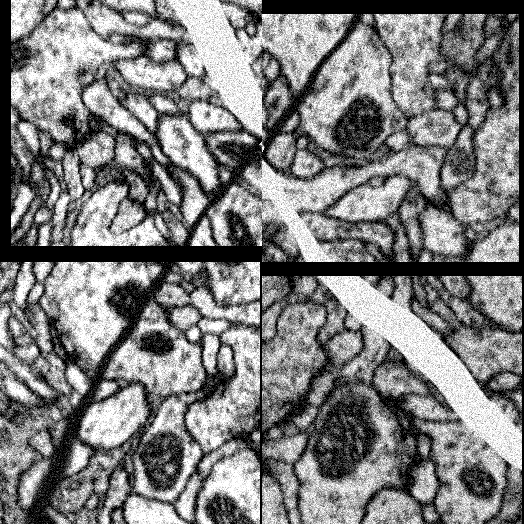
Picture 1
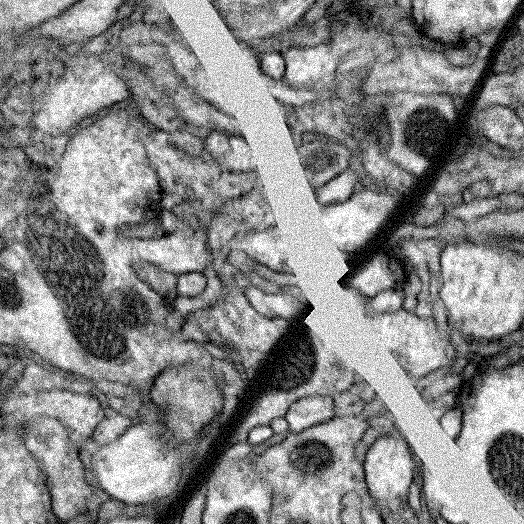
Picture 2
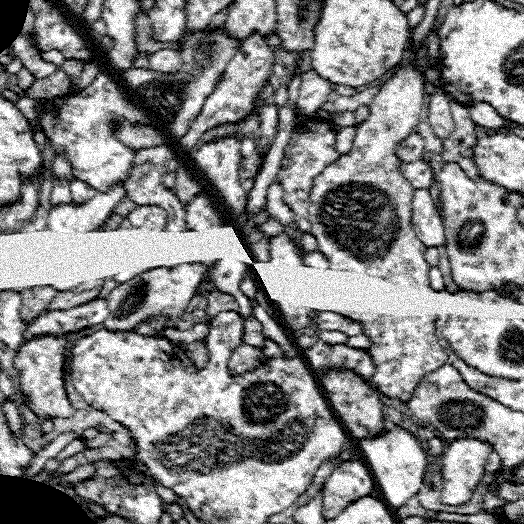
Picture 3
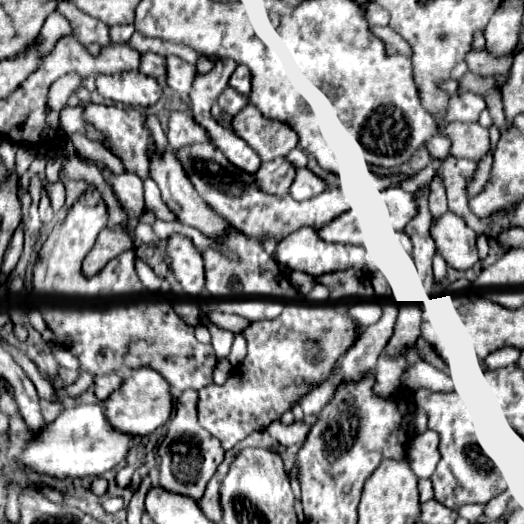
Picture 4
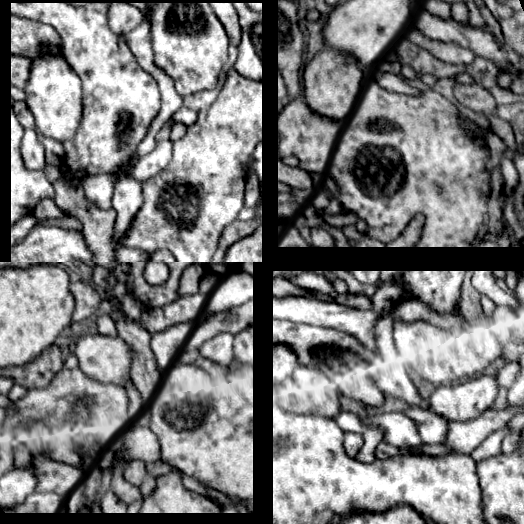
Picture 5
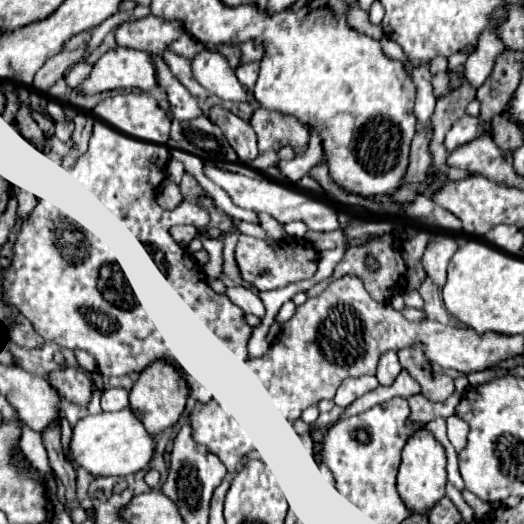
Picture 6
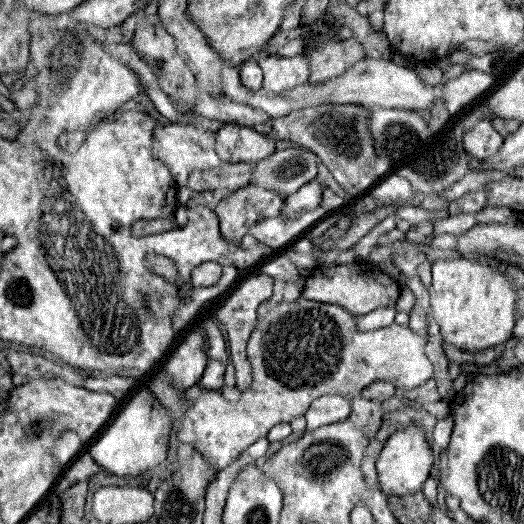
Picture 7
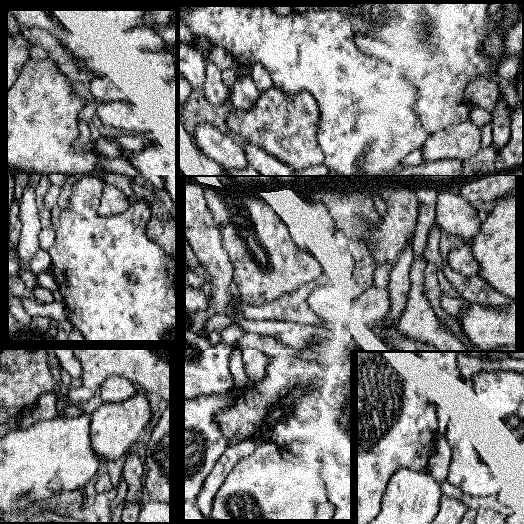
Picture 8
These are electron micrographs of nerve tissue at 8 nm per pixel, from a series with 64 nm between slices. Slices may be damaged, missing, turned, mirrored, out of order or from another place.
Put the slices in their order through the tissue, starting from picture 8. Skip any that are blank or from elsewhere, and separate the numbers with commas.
8, 1, 4, 5, 6, 3, 2, 7

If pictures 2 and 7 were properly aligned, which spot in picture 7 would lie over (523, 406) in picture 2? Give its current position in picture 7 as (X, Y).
(513, 417)

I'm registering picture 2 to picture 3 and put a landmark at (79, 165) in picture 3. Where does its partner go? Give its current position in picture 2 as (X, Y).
(301, 54)

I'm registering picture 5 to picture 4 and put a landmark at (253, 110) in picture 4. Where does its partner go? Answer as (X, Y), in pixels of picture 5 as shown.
(329, 422)

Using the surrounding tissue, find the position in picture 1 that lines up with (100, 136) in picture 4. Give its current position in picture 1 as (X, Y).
(119, 117)

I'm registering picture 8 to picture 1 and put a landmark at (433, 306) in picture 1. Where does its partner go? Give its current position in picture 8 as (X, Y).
(433, 283)

